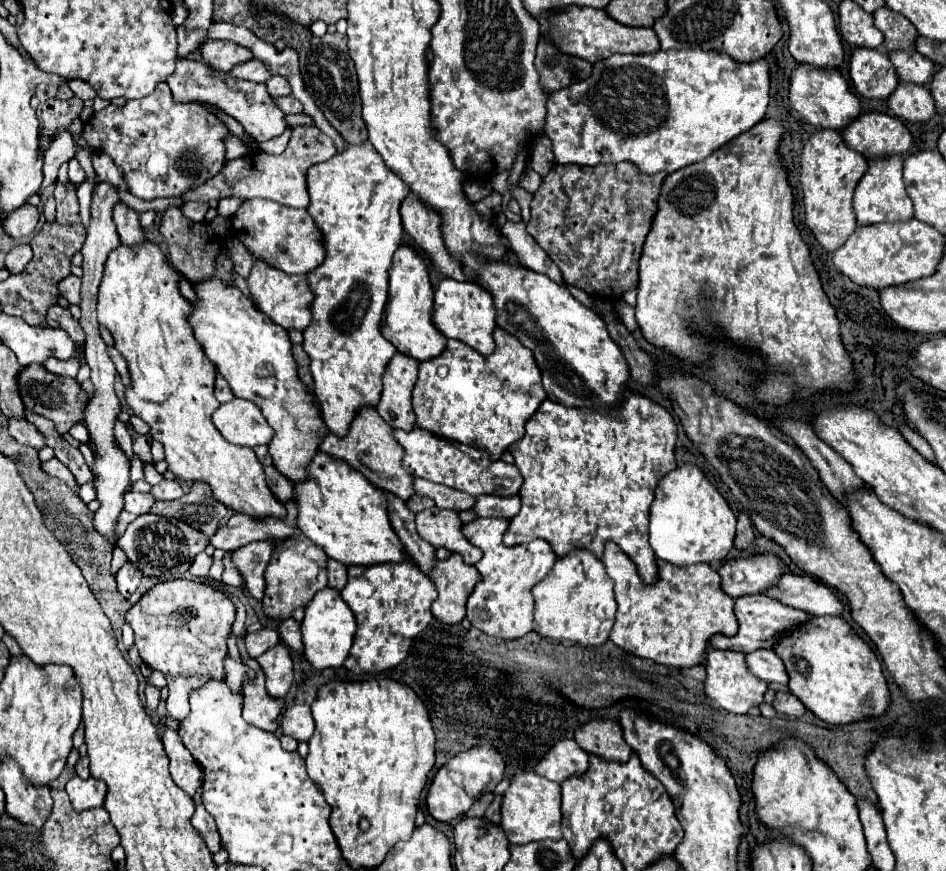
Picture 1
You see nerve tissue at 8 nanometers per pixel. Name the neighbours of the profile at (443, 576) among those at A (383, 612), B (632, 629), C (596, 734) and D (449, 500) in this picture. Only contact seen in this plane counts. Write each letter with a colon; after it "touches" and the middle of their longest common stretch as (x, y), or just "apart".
A: touches (436, 596)
B: apart
C: apart
D: apart

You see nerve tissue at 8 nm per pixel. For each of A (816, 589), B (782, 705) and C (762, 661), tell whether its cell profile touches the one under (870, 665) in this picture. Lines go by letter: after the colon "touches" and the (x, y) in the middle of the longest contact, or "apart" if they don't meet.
A: touches (825, 615)
B: touches (799, 699)
C: touches (783, 664)

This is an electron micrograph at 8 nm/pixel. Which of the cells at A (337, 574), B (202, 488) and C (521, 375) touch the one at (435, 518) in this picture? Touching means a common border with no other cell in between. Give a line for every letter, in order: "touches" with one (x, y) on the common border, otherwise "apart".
A: apart
B: apart
C: apart

